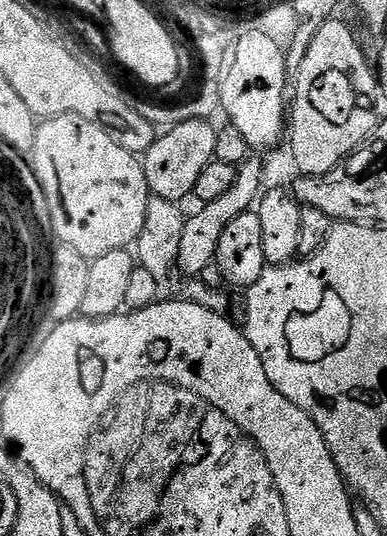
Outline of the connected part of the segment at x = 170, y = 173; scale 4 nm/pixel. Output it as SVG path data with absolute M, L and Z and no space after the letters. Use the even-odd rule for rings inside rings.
M209 119L180 121L155 135L150 148L141 157L144 178L150 187L151 197L175 202L182 202L185 196L193 197L196 181L200 174L204 174L204 166L215 161L214 151L218 134L215 125L210 123Z

